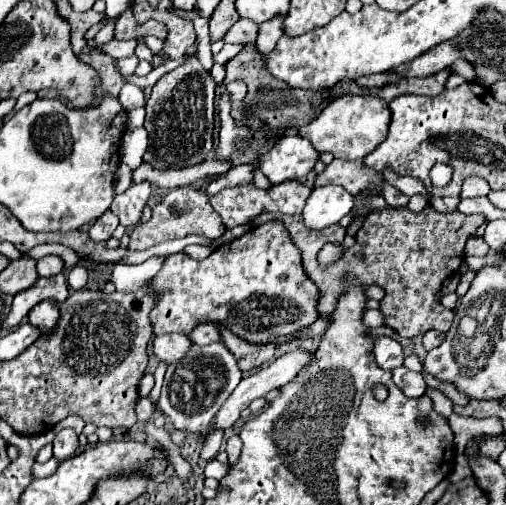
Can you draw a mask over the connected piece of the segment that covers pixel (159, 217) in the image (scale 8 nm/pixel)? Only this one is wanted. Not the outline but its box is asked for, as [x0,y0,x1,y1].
[128,186,226,250]

